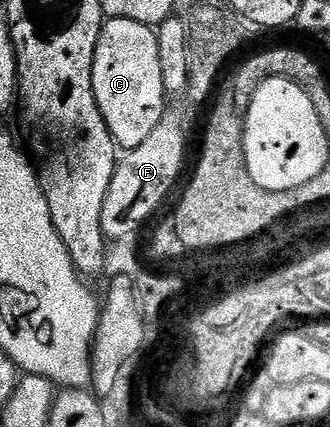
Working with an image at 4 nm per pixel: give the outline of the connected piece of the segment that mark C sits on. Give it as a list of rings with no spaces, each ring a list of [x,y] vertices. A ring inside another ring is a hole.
[[[108,18],[95,47],[93,86],[97,106],[114,141],[125,151],[139,147],[167,112],[156,32],[148,25],[135,23],[135,19]]]

